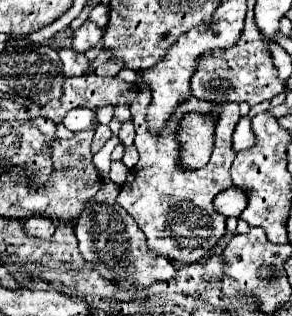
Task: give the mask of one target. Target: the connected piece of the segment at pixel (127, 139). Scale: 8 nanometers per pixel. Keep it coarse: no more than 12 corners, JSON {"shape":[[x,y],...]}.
{"shape":[[133,121],[123,123],[119,139],[125,147],[133,145]]}

